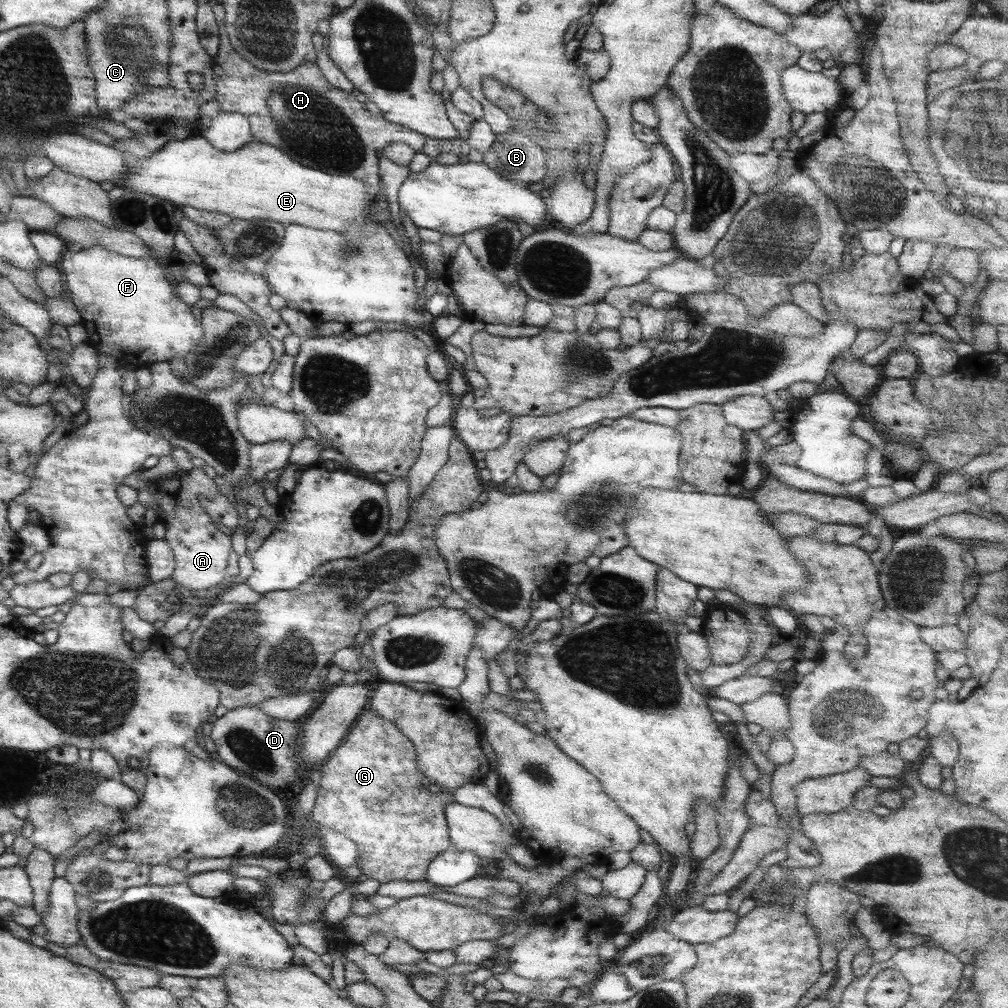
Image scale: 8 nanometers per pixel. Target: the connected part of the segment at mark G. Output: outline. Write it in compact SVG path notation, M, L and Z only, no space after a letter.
M364 710L358 715L358 718L346 733L343 741L337 745L337 748L333 750L328 759L318 766L320 771L319 786L313 807L311 808L311 811L308 812L306 818L313 823L323 825L327 829L334 830L335 832L339 832L339 834L346 836L357 849L357 858L354 865L361 873L365 874L367 878L373 878L373 880L377 880L379 883L389 882L390 880L425 881L426 864L440 852L443 852L447 848L451 848L448 839L446 820L445 816L443 816L444 806L450 802L450 793L441 792L425 785L423 776L416 768L417 762L414 746L409 742L409 739L405 738L393 723L383 720L380 716L373 714L368 710Z

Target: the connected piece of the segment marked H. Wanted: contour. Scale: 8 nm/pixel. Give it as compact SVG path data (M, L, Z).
M223 10L219 12L221 14L215 16L218 27L218 50L211 59L212 80L216 92L214 99L219 107L218 112L237 112L246 116L252 141L273 146L283 144L281 152L285 152L291 160L305 164L307 168L317 168L321 172L335 176L352 176L366 186L366 191L372 196L372 200L375 200L377 184L380 181L377 150L382 150L392 143L400 143L409 146L415 152L421 152L425 137L399 124L383 120L380 114L373 115L365 109L364 103L358 102L351 93L329 85L314 63L301 64L289 72L266 72L255 69L247 60L241 59L229 45L223 28Z

